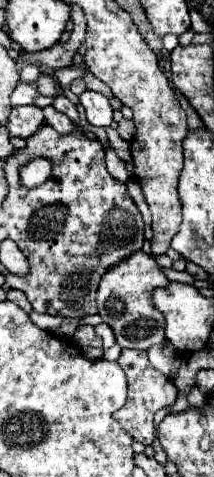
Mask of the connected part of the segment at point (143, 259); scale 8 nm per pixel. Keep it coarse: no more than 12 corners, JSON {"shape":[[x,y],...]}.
{"shape":[[143,251],[111,267],[97,291],[121,347],[165,341],[153,289],[169,279]]}

